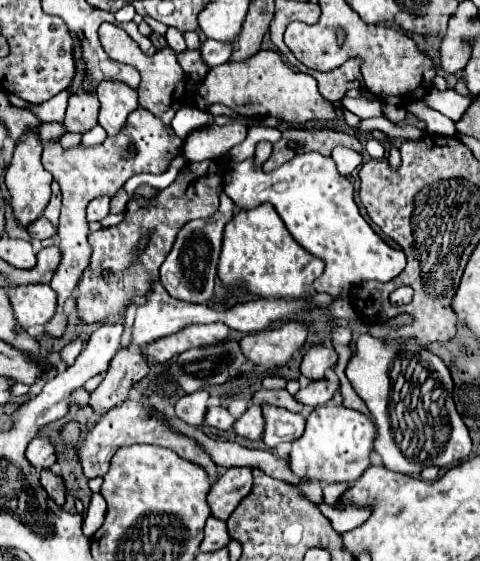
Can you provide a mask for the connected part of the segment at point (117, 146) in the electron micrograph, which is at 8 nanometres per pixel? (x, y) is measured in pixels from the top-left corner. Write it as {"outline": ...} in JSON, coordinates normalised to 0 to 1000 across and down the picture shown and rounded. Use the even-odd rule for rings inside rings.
{"outline":[[[283,193],[263,221],[254,225],[250,239],[225,242],[213,257],[204,260],[150,260],[150,264],[129,264],[121,250],[104,250],[92,257],[88,267],[88,292],[100,307],[113,310],[113,317],[125,328],[129,339],[129,378],[125,378],[125,396],[121,396],[121,421],[125,421],[125,446],[129,446],[129,467],[104,503],[108,517],[121,524],[121,553],[113,567],[92,581],[92,595],[104,602],[129,602],[142,581],[142,563],[133,560],[133,538],[150,528],[167,503],[167,488],[179,481],[192,453],[192,439],[183,431],[183,392],[179,392],[179,367],[192,353],[233,342],[267,317],[279,310],[300,310],[300,307],[342,307],[346,292],[371,275],[375,267],[375,246],[363,239],[358,225],[342,221],[333,210],[313,203],[300,193]]]}

